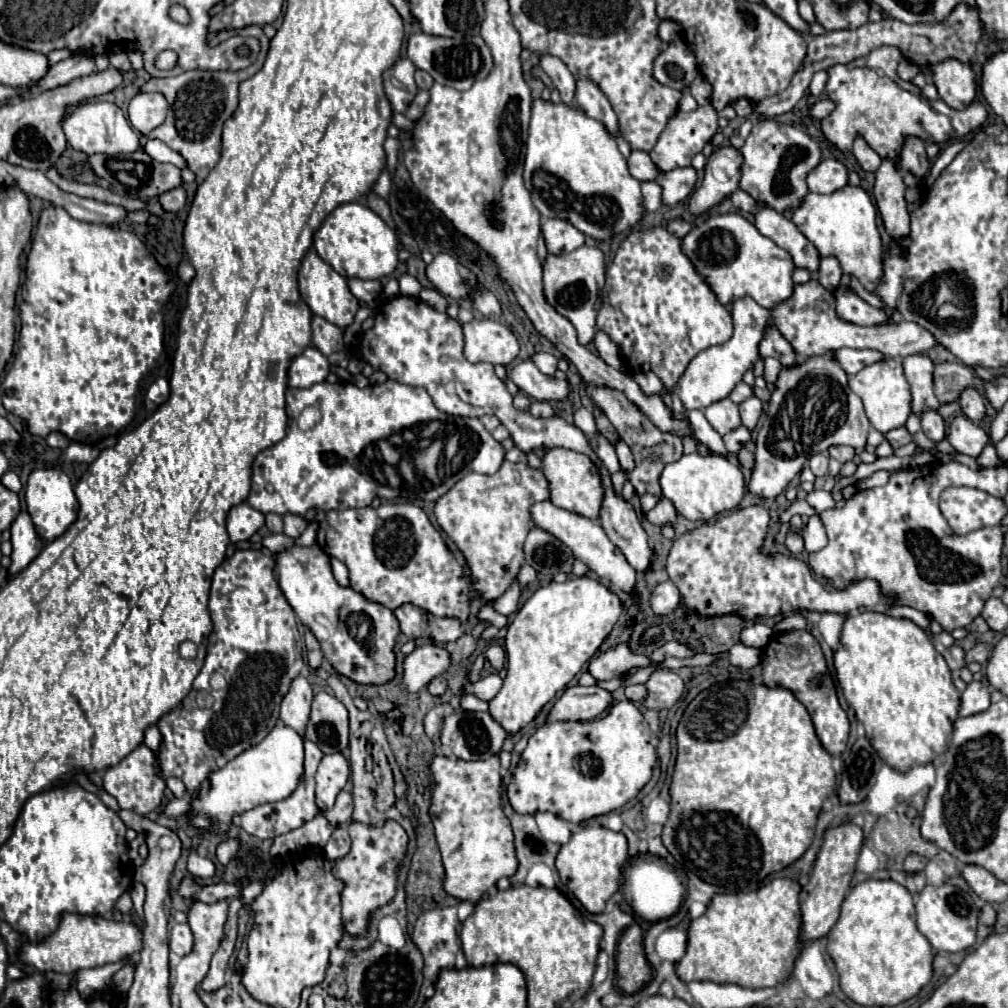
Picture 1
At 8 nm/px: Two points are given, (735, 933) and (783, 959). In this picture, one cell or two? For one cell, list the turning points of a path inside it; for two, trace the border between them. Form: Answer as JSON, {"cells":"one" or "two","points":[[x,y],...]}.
{"cells":"one","points":[[766,938]]}

